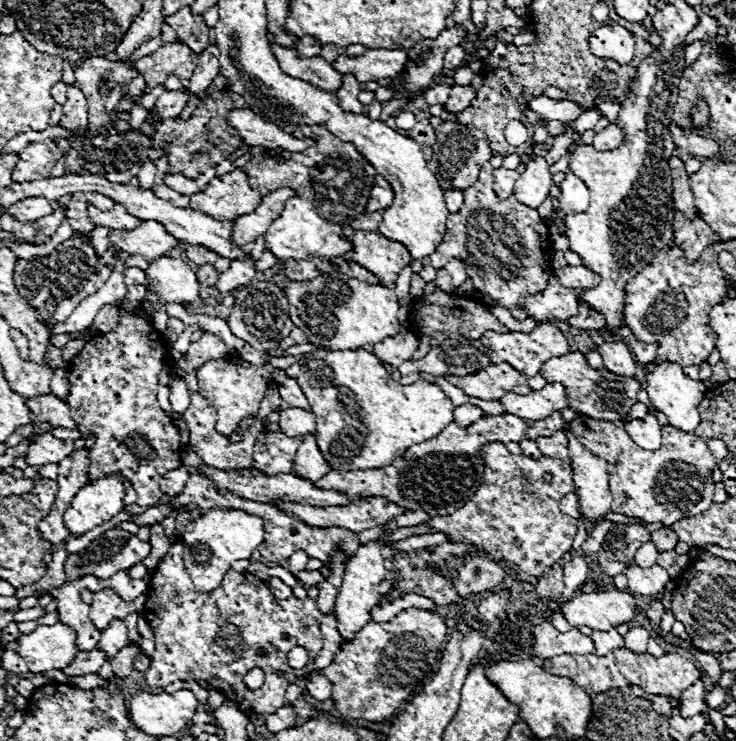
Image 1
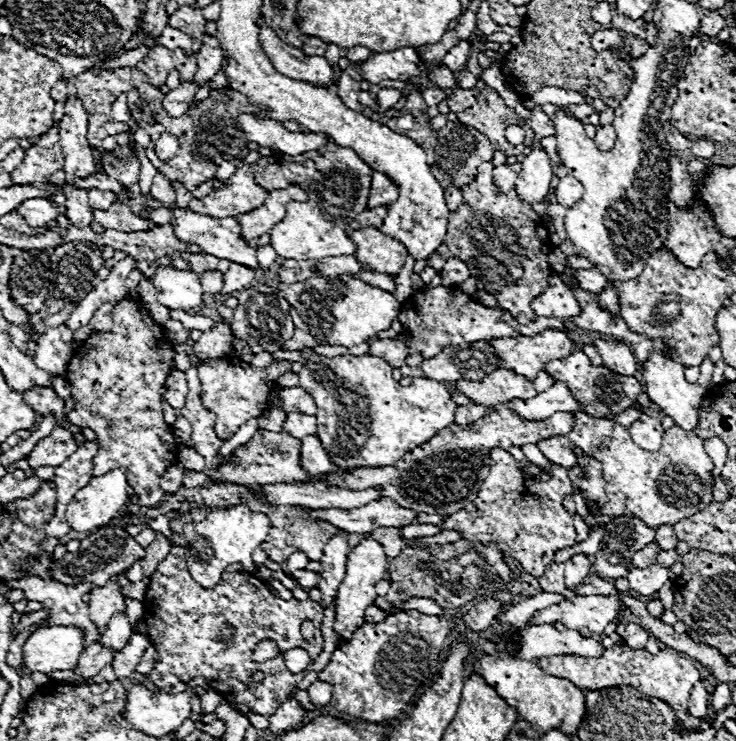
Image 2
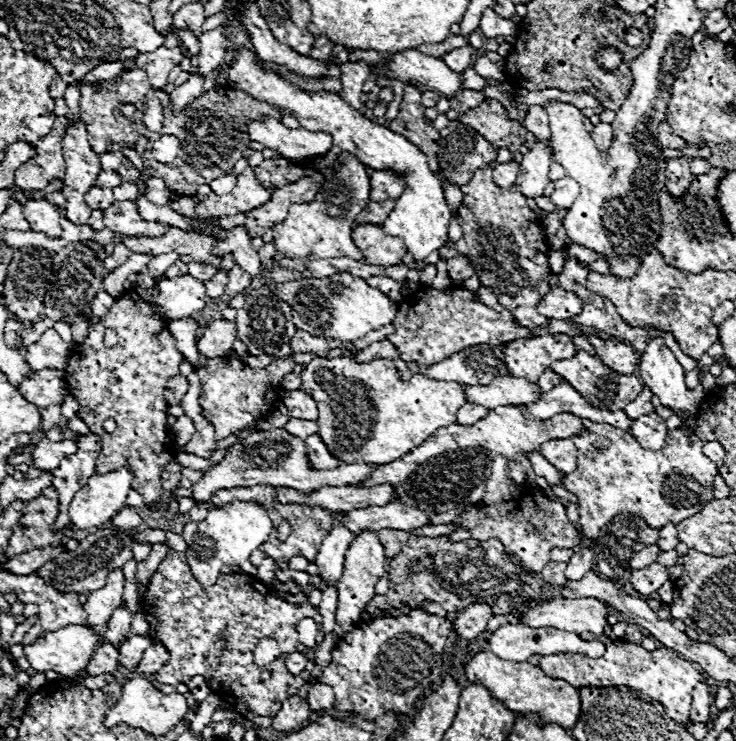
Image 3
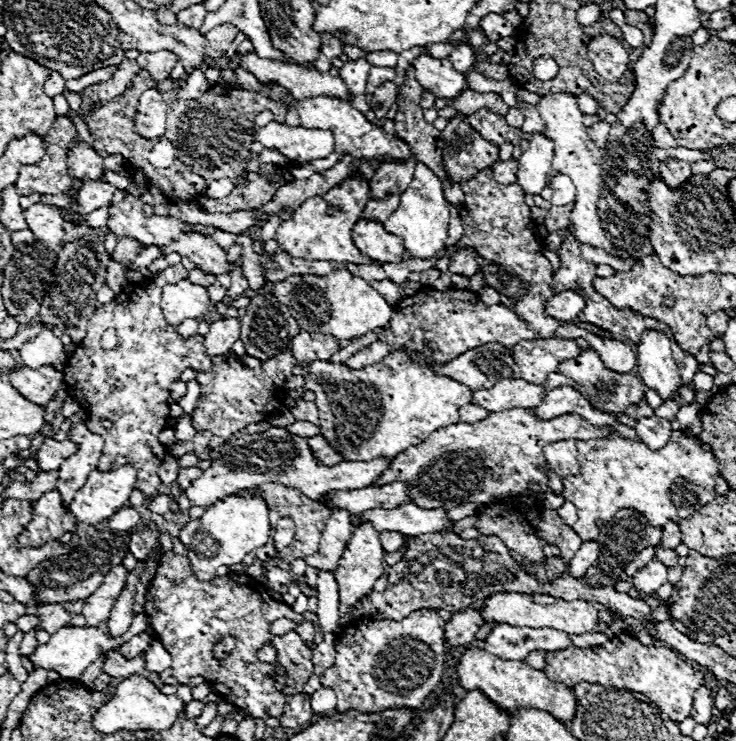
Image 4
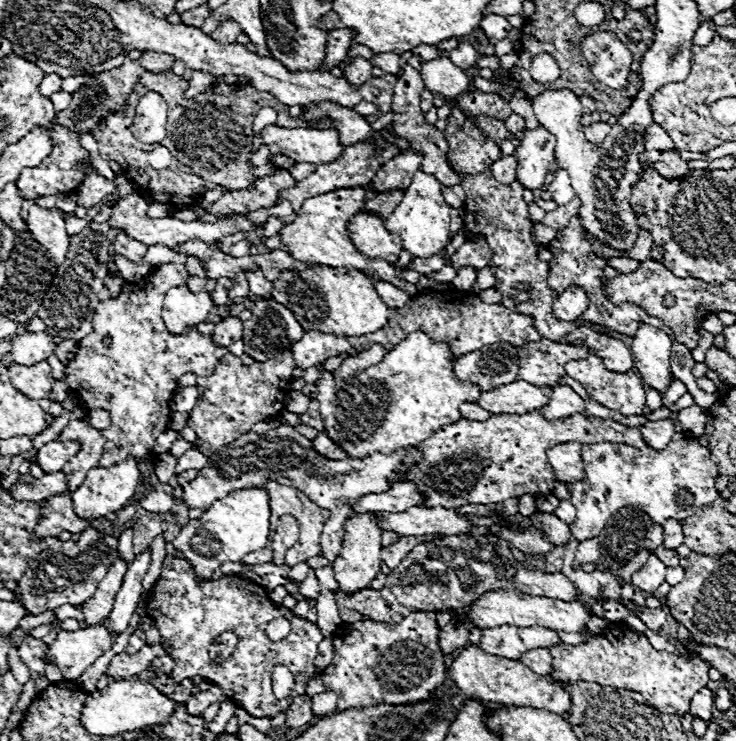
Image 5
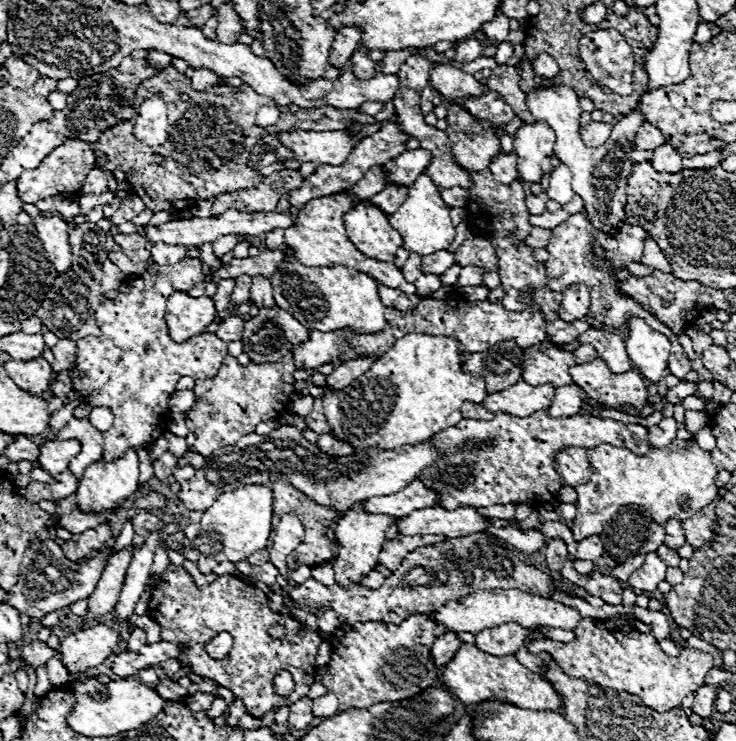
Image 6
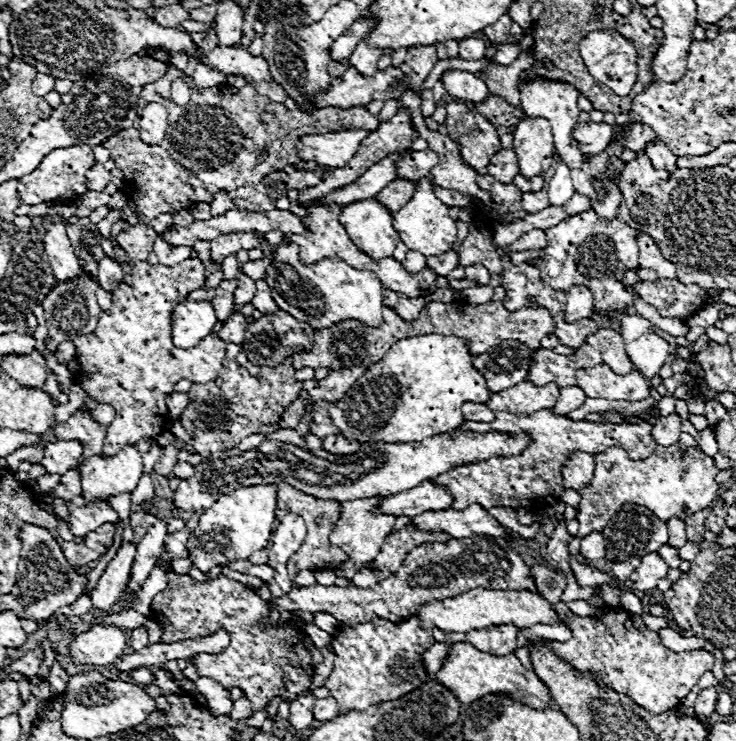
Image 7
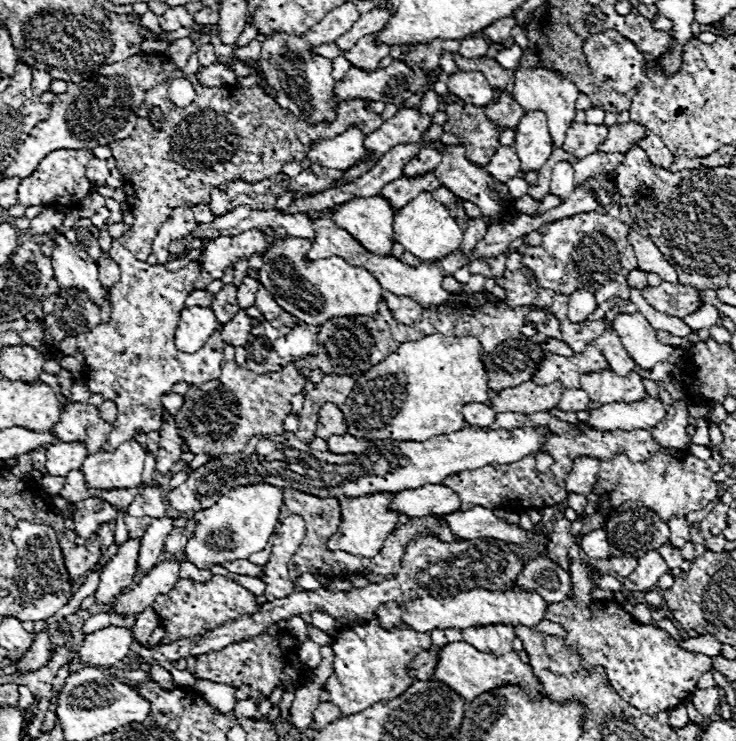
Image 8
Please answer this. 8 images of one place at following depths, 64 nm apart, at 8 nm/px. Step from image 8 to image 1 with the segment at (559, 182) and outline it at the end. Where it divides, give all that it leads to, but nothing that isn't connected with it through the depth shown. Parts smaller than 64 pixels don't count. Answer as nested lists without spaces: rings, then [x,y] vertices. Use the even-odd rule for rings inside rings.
[[[568,172],[558,186],[558,202],[566,212],[584,212],[588,208],[588,188],[584,186],[584,182],[580,182],[580,178]]]

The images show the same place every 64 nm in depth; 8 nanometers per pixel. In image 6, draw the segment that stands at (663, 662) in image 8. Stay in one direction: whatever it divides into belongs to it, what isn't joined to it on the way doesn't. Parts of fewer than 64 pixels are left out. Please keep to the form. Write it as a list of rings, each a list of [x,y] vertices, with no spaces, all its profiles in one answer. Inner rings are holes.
[[[616,616],[608,620],[600,620],[598,624],[592,618],[582,618],[576,626],[576,638],[572,642],[554,642],[554,640],[534,640],[530,644],[530,652],[550,652],[552,658],[562,666],[568,676],[592,680],[600,686],[608,686],[618,692],[628,692],[638,696],[644,706],[656,712],[668,712],[682,704],[684,696],[696,692],[704,684],[706,672],[714,666],[712,654],[686,648],[680,656],[672,658],[660,650],[658,640],[652,632],[638,632],[626,618]]]

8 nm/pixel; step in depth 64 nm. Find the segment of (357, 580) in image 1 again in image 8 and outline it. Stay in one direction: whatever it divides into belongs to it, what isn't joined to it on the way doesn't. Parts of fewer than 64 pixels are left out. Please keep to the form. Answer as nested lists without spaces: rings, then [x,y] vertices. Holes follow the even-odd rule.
[[[382,492],[382,494],[366,494],[366,496],[358,496],[358,498],[340,496],[338,500],[342,506],[342,522],[340,522],[340,530],[328,540],[328,550],[332,550],[332,552],[344,550],[354,556],[374,558],[380,552],[384,538],[398,524],[398,512],[390,510],[394,494]]]

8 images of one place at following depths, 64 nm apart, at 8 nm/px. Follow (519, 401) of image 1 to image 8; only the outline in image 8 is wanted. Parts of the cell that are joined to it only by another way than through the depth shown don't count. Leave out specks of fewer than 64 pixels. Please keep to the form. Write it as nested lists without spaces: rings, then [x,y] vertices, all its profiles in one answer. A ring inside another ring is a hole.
[[[564,390],[564,396],[558,402],[558,408],[564,412],[580,412],[580,410],[588,410],[590,398],[584,390]]]

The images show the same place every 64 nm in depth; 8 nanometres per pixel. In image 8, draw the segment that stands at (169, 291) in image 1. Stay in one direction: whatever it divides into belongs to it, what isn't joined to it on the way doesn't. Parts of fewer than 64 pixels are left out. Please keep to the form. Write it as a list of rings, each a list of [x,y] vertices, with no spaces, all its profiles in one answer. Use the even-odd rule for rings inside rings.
[[[184,308],[180,312],[180,326],[176,328],[176,348],[182,352],[196,352],[218,330],[218,320],[210,308]]]

